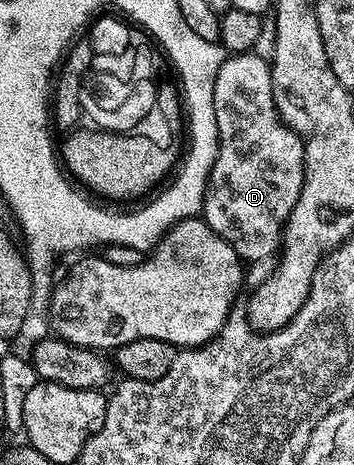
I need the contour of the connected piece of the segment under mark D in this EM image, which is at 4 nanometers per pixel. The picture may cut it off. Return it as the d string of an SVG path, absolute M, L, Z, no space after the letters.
M252 51L233 53L227 57L223 63L223 67L219 67L217 78L215 79L215 119L219 127L219 151L217 152L217 158L215 159L213 170L209 176L209 185L205 188L203 219L209 224L211 231L215 231L215 235L219 235L224 241L231 243L233 250L241 256L242 262L265 261L272 253L274 256L274 254L278 252L283 240L285 223L289 220L291 211L299 199L299 191L302 187L302 181L305 178L305 143L301 134L289 128L289 126L281 120L281 116L277 114L275 99L273 98L273 71L270 62L257 58Z

